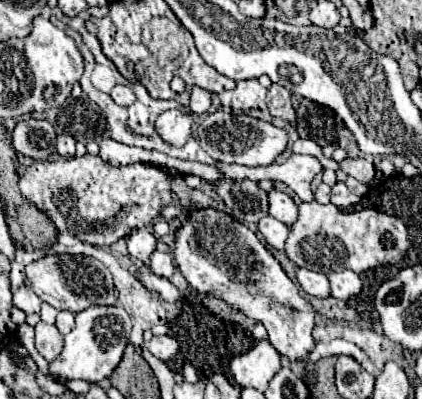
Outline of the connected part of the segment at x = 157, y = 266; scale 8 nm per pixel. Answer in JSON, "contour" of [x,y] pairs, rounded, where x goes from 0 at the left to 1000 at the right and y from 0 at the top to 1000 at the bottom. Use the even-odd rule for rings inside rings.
{"contour":[[[365,629],[355,644],[355,669],[370,689],[389,689],[389,694],[408,694],[417,664],[408,654],[403,634],[384,634],[384,629]]]}

